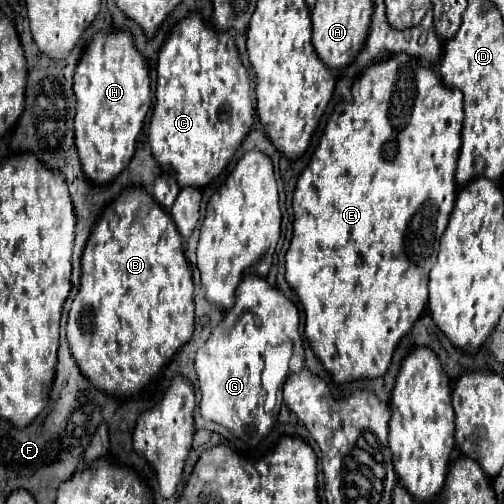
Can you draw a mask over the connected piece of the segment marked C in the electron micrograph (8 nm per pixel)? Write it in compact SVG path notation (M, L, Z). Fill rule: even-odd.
M188 15L174 27L174 31L160 49L156 67L156 103L148 125L148 141L152 155L162 171L170 173L180 187L204 189L210 181L214 181L226 169L236 149L242 145L244 137L254 125L252 85L248 71L238 57L232 35L232 31L216 33L200 19L200 15Z

